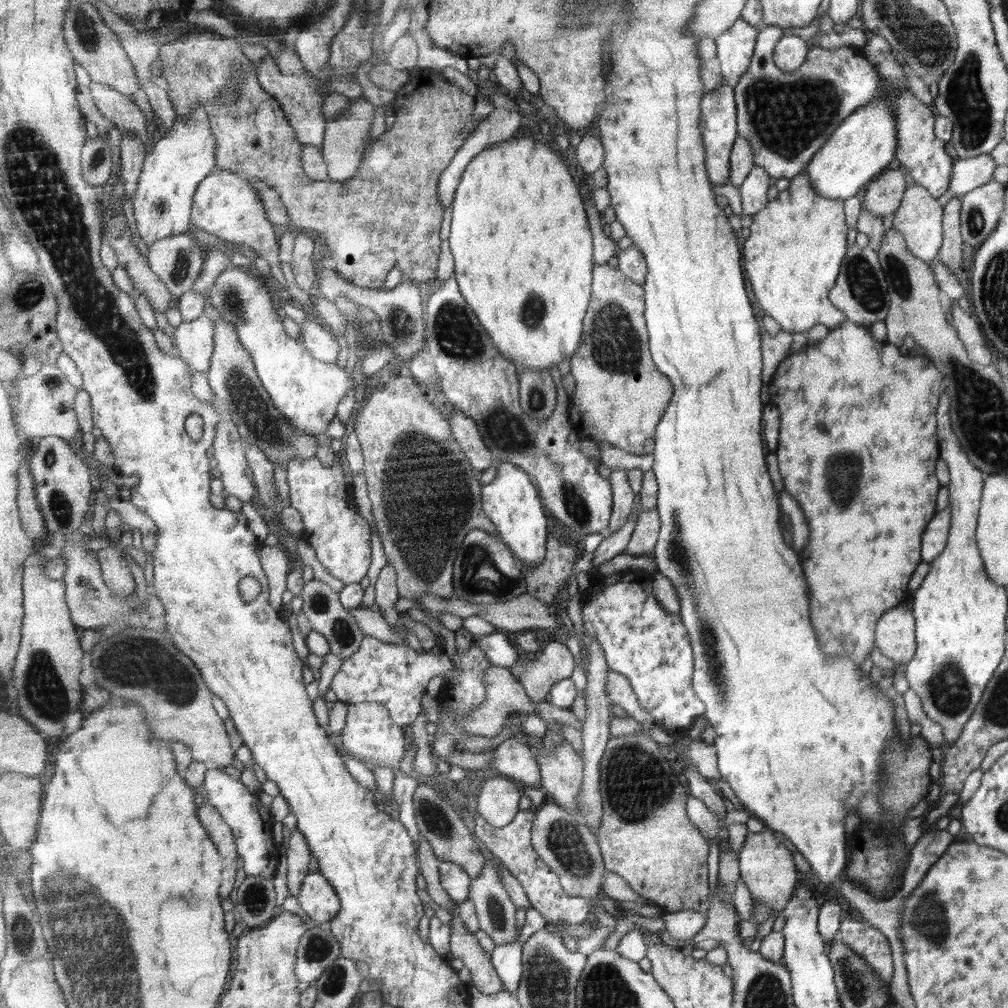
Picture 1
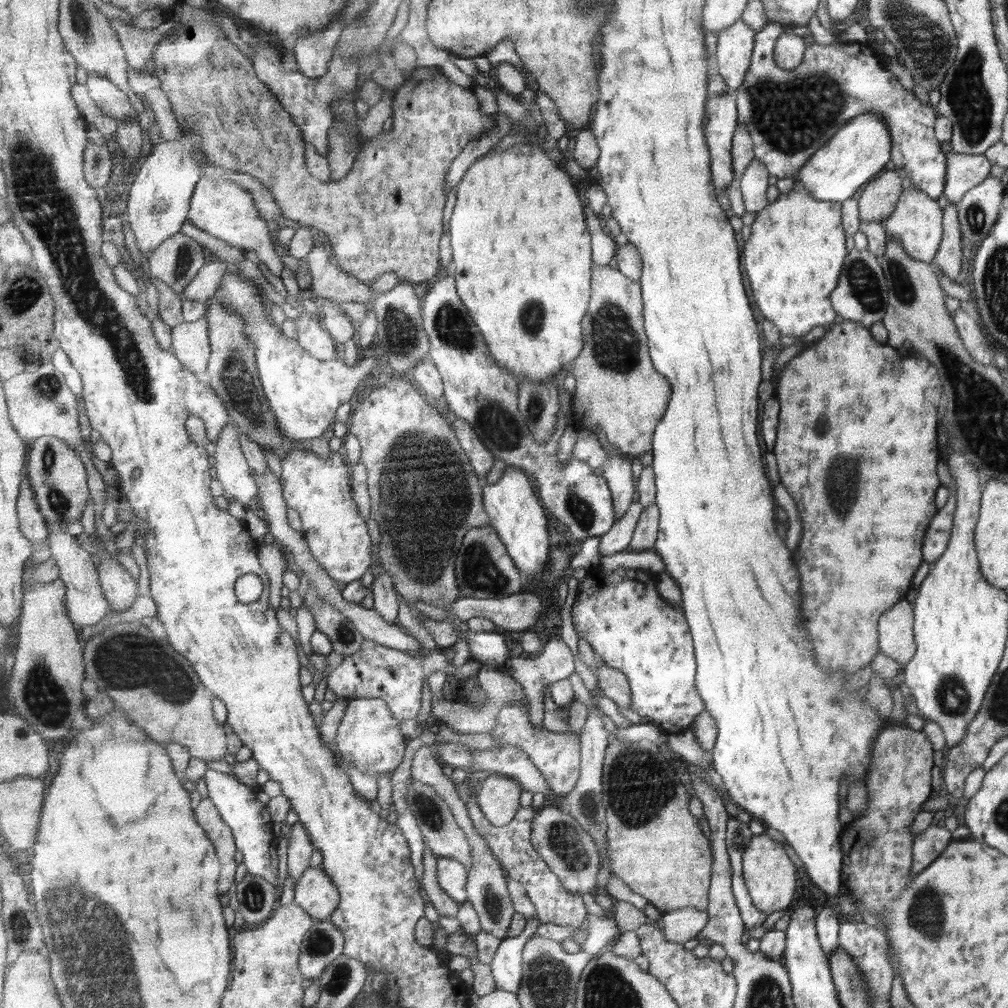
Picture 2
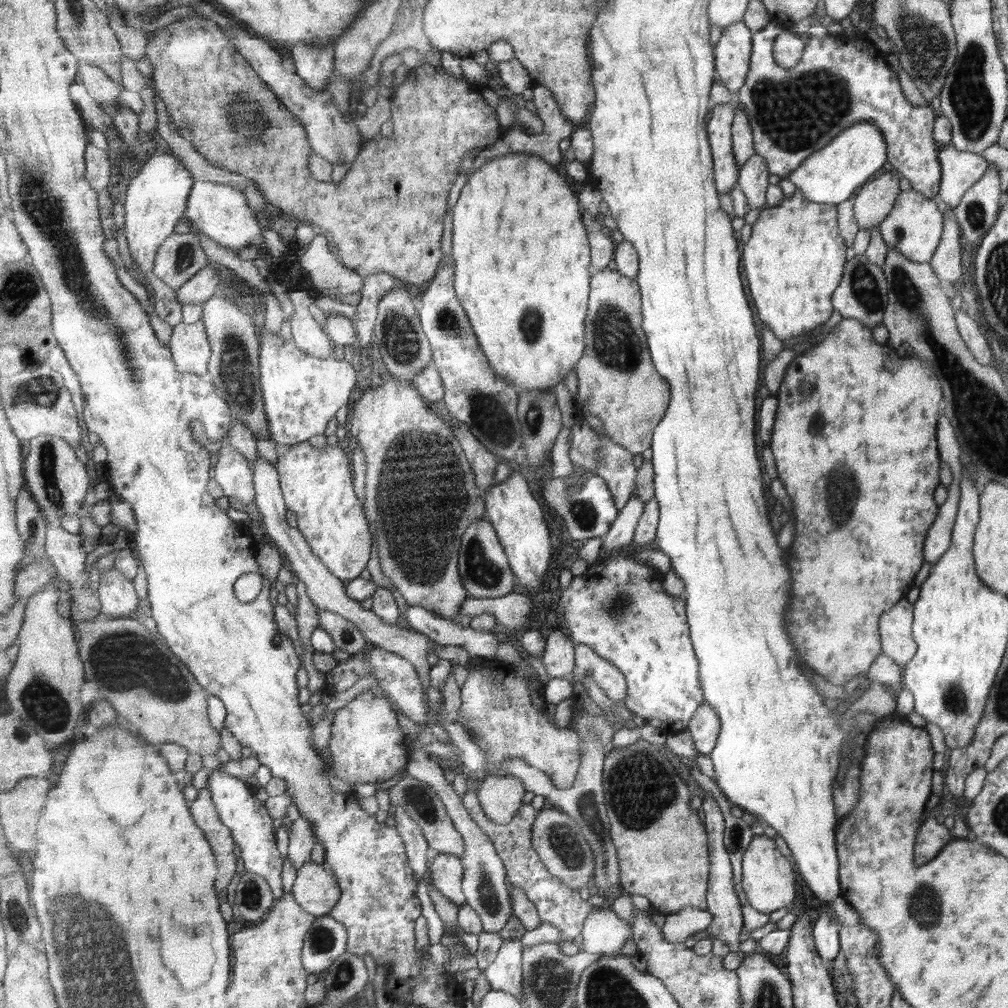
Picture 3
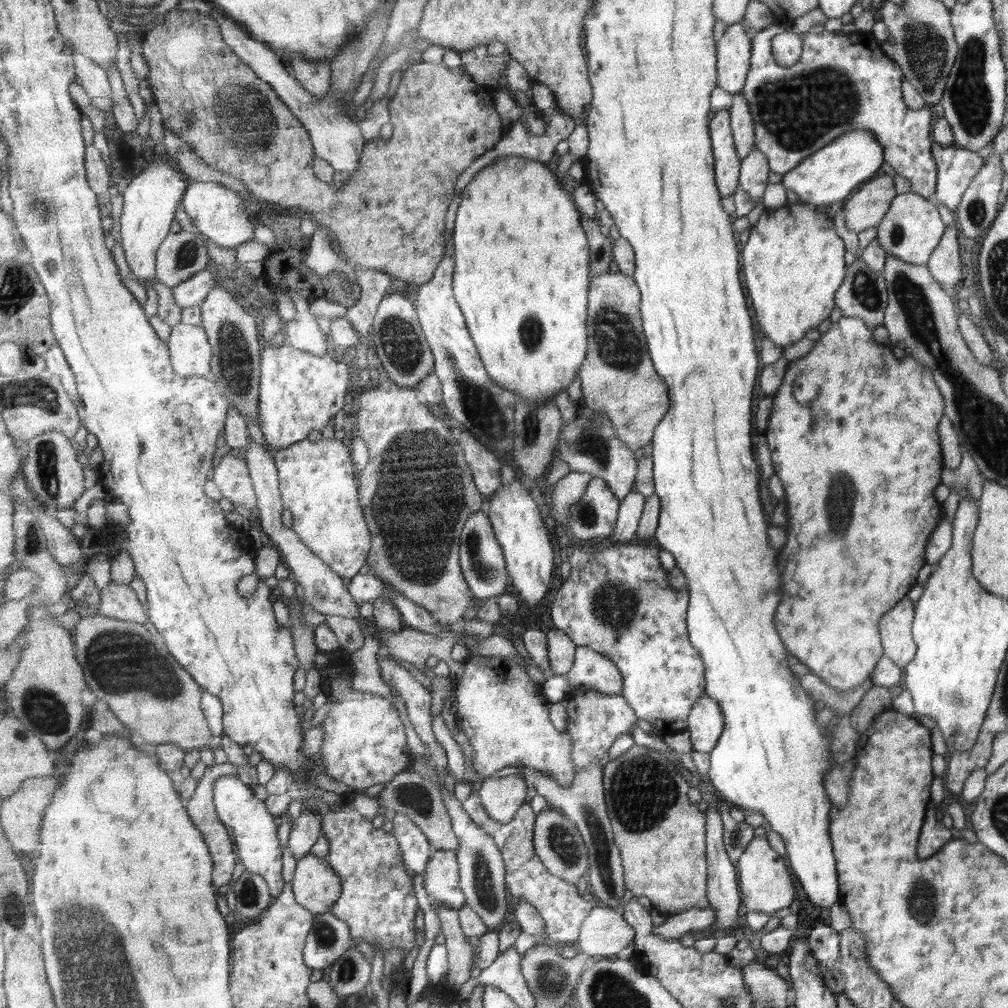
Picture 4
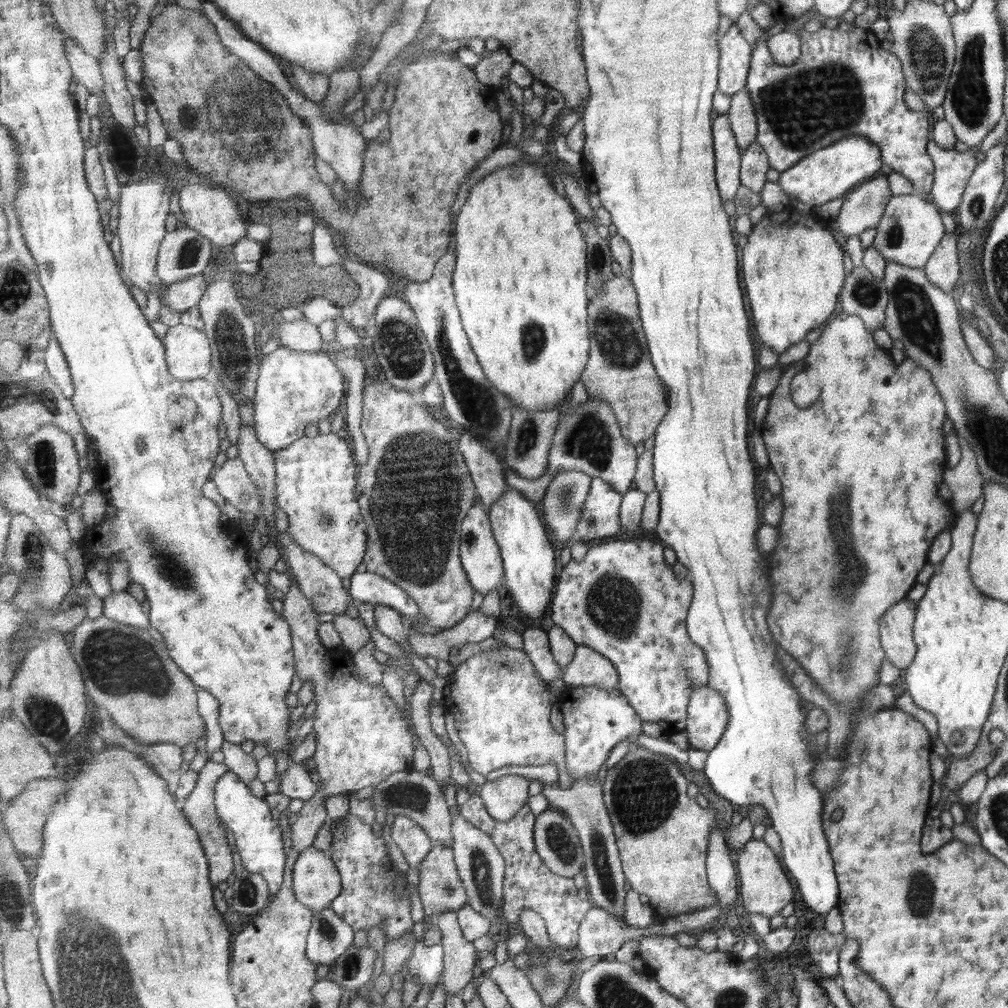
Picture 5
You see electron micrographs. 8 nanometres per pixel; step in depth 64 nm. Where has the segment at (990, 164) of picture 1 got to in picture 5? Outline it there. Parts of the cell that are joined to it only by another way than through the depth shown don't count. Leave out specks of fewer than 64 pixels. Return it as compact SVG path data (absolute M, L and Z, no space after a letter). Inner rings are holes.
M932 140L927 141L926 151L934 166L928 199L939 210L955 212L966 182L976 168L974 154L959 146L945 150Z

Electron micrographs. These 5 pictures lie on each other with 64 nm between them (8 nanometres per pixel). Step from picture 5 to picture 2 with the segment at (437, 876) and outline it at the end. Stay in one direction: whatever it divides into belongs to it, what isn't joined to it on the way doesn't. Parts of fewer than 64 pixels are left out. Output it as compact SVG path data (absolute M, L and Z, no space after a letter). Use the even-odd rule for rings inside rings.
M439 857L437 861L438 879L443 890L457 902L467 902L468 868L458 859Z

